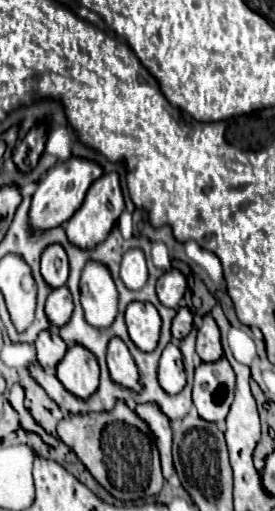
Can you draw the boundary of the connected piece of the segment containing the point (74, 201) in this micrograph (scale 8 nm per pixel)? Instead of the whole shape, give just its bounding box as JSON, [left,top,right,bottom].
[30,157,102,229]

